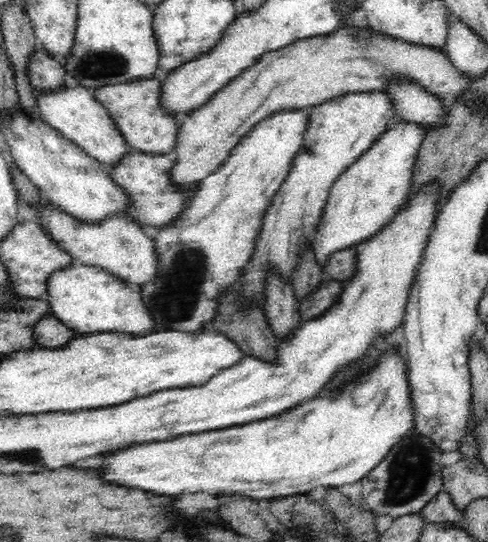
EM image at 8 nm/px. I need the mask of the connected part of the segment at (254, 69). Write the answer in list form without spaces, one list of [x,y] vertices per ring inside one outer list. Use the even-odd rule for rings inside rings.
[[[341,27],[329,35],[304,38],[283,49],[263,54],[257,64],[245,69],[237,78],[215,93],[213,98],[210,98],[203,106],[180,119],[180,128],[177,131],[175,147],[172,151],[175,163],[172,164],[168,174],[170,182],[178,190],[189,194],[197,188],[200,181],[213,174],[226,161],[238,142],[251,133],[259,122],[266,121],[275,113],[314,107],[347,93],[382,90],[384,80],[393,75],[407,75],[448,103],[459,98],[471,85],[469,77],[465,77],[465,73],[457,69],[442,50],[390,40],[387,36],[381,36],[370,28],[353,31],[353,29]]]

